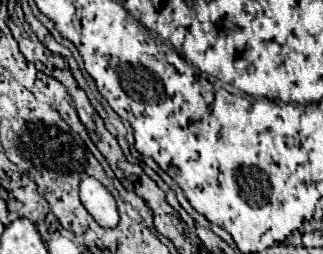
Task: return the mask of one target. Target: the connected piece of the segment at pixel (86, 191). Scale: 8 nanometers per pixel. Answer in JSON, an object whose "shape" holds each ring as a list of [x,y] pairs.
{"shape":[[[83,178],[81,180],[81,202],[87,208],[87,212],[97,220],[99,226],[103,228],[115,228],[119,224],[119,214],[117,214],[117,204],[111,192],[95,180],[95,178]]]}

